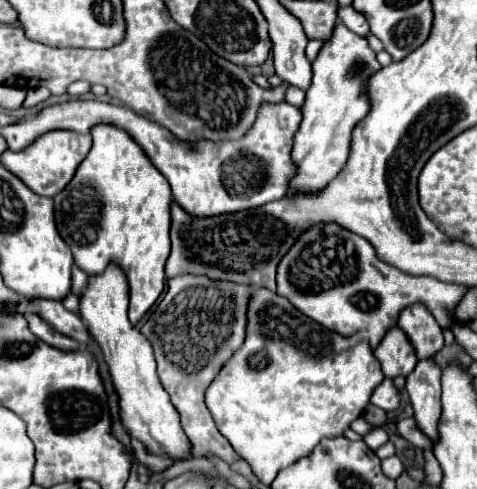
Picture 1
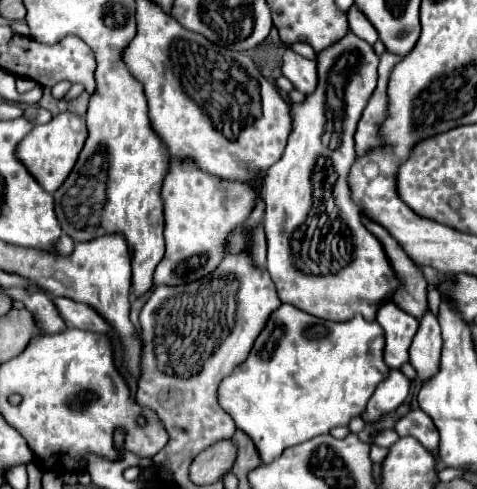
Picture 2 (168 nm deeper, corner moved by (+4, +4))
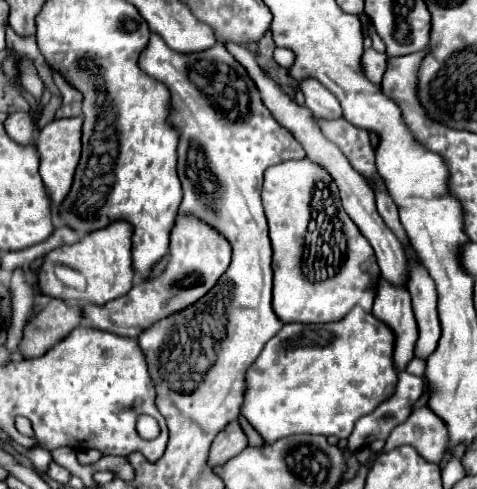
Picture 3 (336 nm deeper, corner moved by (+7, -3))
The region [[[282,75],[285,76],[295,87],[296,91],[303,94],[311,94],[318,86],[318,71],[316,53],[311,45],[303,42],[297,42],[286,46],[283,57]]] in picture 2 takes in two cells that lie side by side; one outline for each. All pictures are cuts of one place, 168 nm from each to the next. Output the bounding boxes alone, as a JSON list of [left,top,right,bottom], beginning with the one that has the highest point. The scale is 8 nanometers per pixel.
[[290,42,316,60],[282,46,318,94]]

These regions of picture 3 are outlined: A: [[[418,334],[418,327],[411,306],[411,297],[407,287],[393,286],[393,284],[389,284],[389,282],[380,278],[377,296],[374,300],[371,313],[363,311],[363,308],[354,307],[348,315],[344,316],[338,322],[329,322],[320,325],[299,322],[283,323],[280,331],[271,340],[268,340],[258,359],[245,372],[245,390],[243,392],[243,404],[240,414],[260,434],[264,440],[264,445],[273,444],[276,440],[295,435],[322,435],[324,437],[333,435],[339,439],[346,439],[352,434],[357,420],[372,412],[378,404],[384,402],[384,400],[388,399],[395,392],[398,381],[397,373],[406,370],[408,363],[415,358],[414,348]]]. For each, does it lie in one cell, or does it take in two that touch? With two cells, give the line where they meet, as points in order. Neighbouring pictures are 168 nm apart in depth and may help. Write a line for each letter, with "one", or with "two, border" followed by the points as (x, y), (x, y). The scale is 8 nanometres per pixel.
A: two, border (370, 313), (392, 332), (392, 362), (397, 372)

